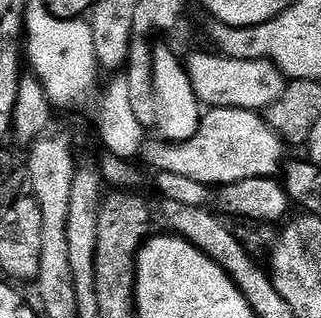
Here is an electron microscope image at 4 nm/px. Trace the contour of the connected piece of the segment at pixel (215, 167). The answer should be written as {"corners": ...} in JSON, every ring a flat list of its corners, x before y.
{"corners":[[213,107,200,118,197,133,193,133,193,137,189,137,189,141,184,143,147,141,143,145,141,159,144,159,149,166,156,167,156,172,159,173,178,173,180,177,193,177,193,181,201,181,208,185,222,185,236,183,249,177,278,176,285,162,283,150,285,150,283,139,267,124,266,118,262,114,245,109]]}

